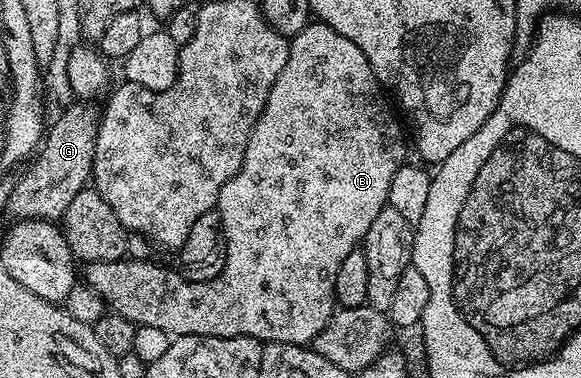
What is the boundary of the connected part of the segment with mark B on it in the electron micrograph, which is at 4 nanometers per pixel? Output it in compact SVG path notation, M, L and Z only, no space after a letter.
M318 21L308 23L301 33L290 36L289 57L285 61L285 69L277 73L277 81L273 81L273 89L269 89L269 97L265 101L265 109L261 109L261 117L257 117L257 125L253 125L253 133L249 133L249 145L245 149L245 157L241 161L241 169L219 190L217 210L223 222L223 243L225 254L223 256L223 268L215 279L204 283L194 283L184 279L178 270L166 271L161 264L151 259L133 259L124 257L108 263L86 264L86 286L93 288L103 298L104 304L114 314L131 320L136 325L154 325L157 329L165 329L173 337L180 335L204 335L205 337L253 337L269 343L297 343L300 345L314 344L317 333L325 329L325 325L335 314L337 304L335 302L335 282L337 281L337 269L341 269L341 261L349 257L349 253L356 250L362 244L369 227L387 206L389 197L389 184L393 182L393 173L405 166L403 159L409 151L409 143L403 140L403 127L399 124L400 116L391 112L389 104L383 100L384 88L379 78L373 73L373 65L349 41L349 37L341 37L337 29Z

